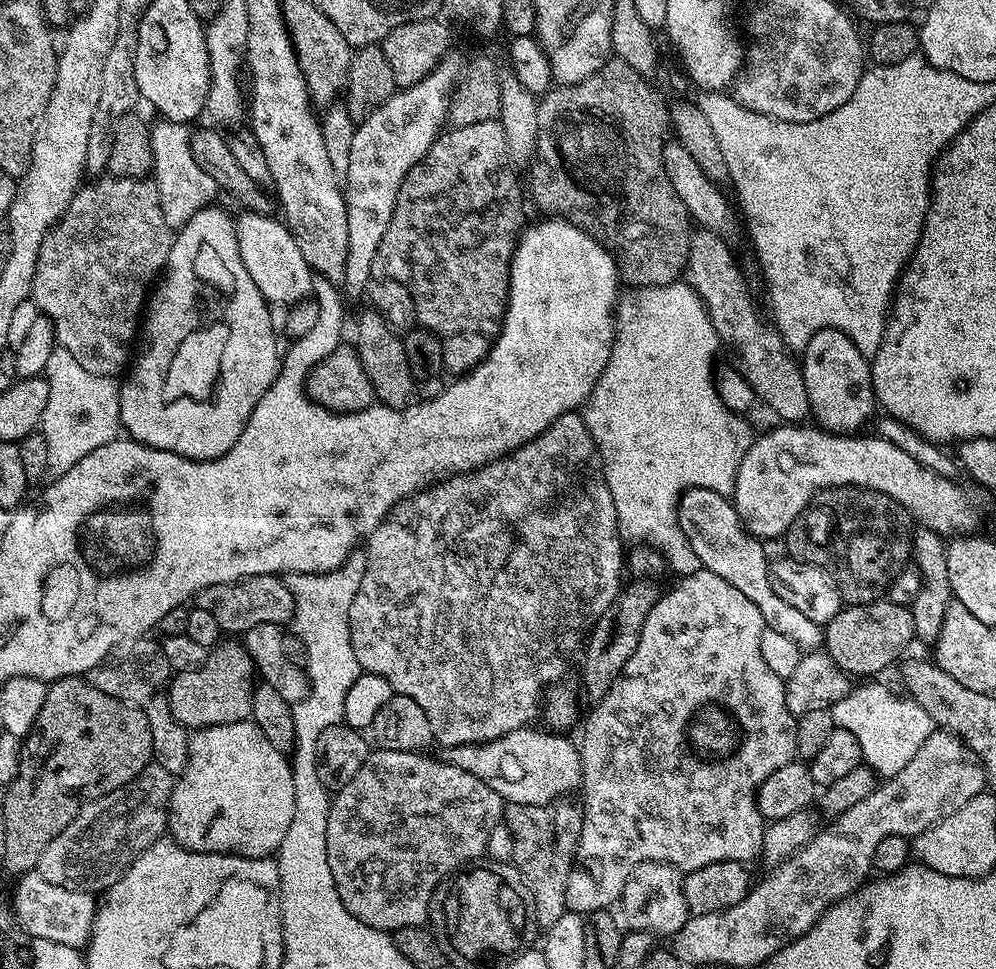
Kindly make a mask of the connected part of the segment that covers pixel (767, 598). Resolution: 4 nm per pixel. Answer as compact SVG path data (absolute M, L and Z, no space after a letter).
M687 488L676 503L678 526L690 542L690 550L698 554L703 571L726 578L730 586L742 590L762 614L765 625L778 634L786 634L802 650L816 650L824 643L824 630L814 623L802 610L794 610L790 602L778 598L770 575L770 556L764 553L765 545L757 537L744 531L740 516L733 507L731 499L723 492L705 488Z

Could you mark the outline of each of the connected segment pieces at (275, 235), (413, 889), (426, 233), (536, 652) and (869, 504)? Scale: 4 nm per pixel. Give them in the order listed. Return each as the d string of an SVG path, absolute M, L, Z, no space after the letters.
M241 211L235 217L238 252L242 254L242 264L254 278L254 286L264 295L269 305L284 304L295 306L312 296L312 267L302 258L298 242L283 219L263 216L257 212Z
M376 748L369 751L366 762L362 762L362 770L358 770L358 774L354 774L354 778L350 778L350 782L346 782L346 786L339 788L332 796L330 818L326 818L326 862L330 862L330 874L334 874L334 886L346 910L350 910L354 918L366 922L366 926L376 928L379 932L394 934L403 928L419 928L427 925L432 895L436 888L452 873L479 861L486 853L490 832L502 824L506 802L498 793L490 790L490 786L486 786L482 778L474 778L474 774L466 774L466 770L458 770L458 766L448 763L447 760L443 758L435 760L428 755L432 754Z
M499 119L478 122L474 126L462 126L441 131L427 154L412 167L410 174L406 174L406 178L398 190L398 202L394 206L390 226L386 226L386 235L382 237L382 243L378 246L378 254L374 254L373 277L402 282L402 286L406 286L406 290L410 290L410 294L414 298L416 324L434 333L442 342L444 367L449 373L456 372L452 374L463 374L483 362L492 345L496 343L496 336L500 333L500 323L504 320L504 310L508 307L508 275L512 265L512 255L516 249L516 242L520 239L522 225L525 223L524 212L520 209L522 184L521 181L520 184L516 181L516 176L512 171L514 171L514 165L508 159L506 134L502 134Z
M579 411L567 412L553 422L546 431L538 434L530 442L526 442L521 448L515 448L513 452L506 456L501 456L499 460L492 460L489 464L484 464L480 468L475 468L473 472L457 472L412 496L406 497L401 504L395 504L391 512L388 513L388 519L381 522L373 532L366 537L366 574L362 574L362 586L354 594L354 602L350 602L350 642L354 646L354 658L358 658L361 669L370 675L381 675L386 678L392 687L393 693L414 698L422 710L426 710L426 718L430 721L430 730L432 739L441 749L462 746L463 744L481 744L490 742L494 738L502 738L502 734L510 734L510 730L529 727L533 723L535 716L539 717L542 712L542 697L547 689L561 683L565 679L564 671L568 668L568 659L572 655L575 657L581 651L586 637L595 624L596 619L606 611L616 600L622 587L620 580L620 568L622 572L622 552L620 556L620 544L622 537L620 527L616 525L616 511L614 510L614 498L610 498L610 486L604 477L604 466L600 459L600 451L596 449L594 438L586 426L583 415Z
M824 488L788 527L789 557L816 564L832 575L845 605L868 604L888 591L892 579L909 563L909 517L896 500L869 488Z

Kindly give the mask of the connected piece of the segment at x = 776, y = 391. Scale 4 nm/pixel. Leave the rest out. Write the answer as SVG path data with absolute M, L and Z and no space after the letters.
M700 228L693 231L690 242L690 254L688 255L688 266L686 269L687 283L700 295L700 300L704 304L704 309L708 311L710 322L714 326L716 336L721 345L732 355L730 364L740 372L742 378L749 383L755 399L761 404L764 403L776 416L781 416L784 422L800 422L805 415L809 415L808 395L804 385L804 376L800 372L800 364L797 357L788 351L784 345L784 339L780 337L779 330L775 323L767 322L760 317L760 308L756 305L756 300L752 297L752 292L748 289L748 284L744 281L744 272L740 269L740 264L736 261L736 256L732 253L733 245L727 240L714 234L710 230Z

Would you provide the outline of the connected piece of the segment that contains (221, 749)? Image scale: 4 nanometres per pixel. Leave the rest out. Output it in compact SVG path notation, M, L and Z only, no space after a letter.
M251 719L230 722L222 726L198 728L189 735L186 770L182 775L175 777L168 803L167 831L175 843L195 852L234 852L238 856L271 857L280 851L282 838L286 838L286 830L290 830L290 818L294 818L294 778L289 757L285 753L279 752L270 742L270 738L266 738L266 734L262 734L262 730L258 730L258 726L252 723Z

